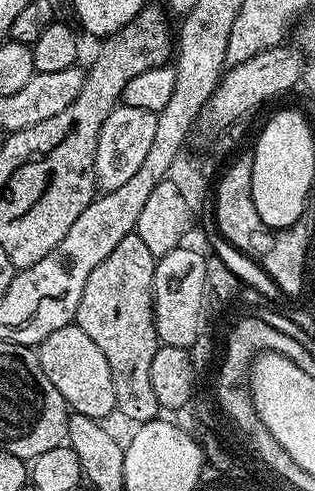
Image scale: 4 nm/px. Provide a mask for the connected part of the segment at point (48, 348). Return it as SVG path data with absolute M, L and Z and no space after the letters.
M76 325L56 329L56 333L52 333L39 343L36 350L44 373L48 373L48 381L52 381L52 385L60 389L60 397L64 397L67 408L72 409L73 414L99 421L105 420L107 418L105 415L115 414L116 393L112 389L112 369L108 369L108 361L104 361L104 353L100 353L100 348L92 342L92 337L88 337L88 333L84 333L84 329Z

